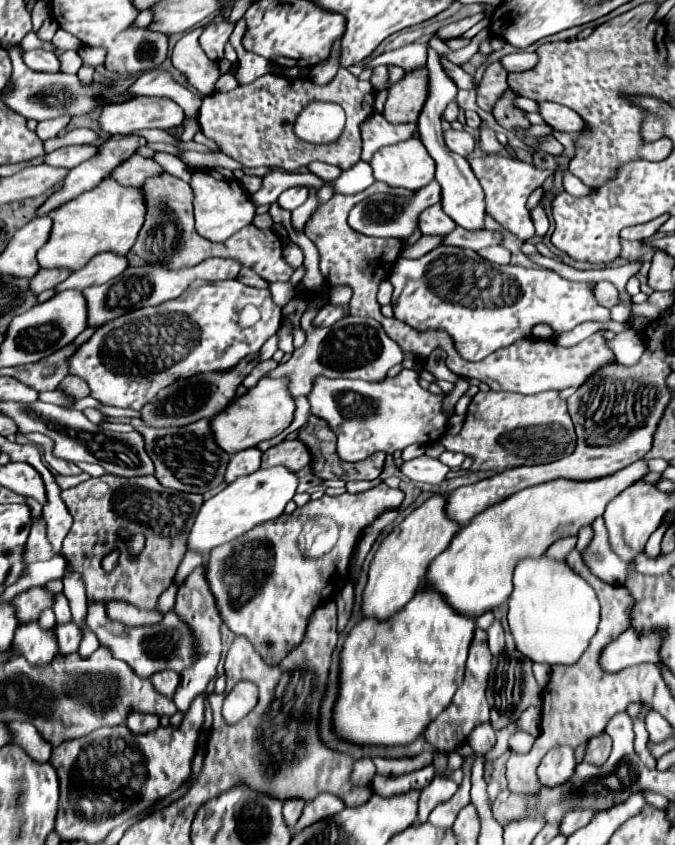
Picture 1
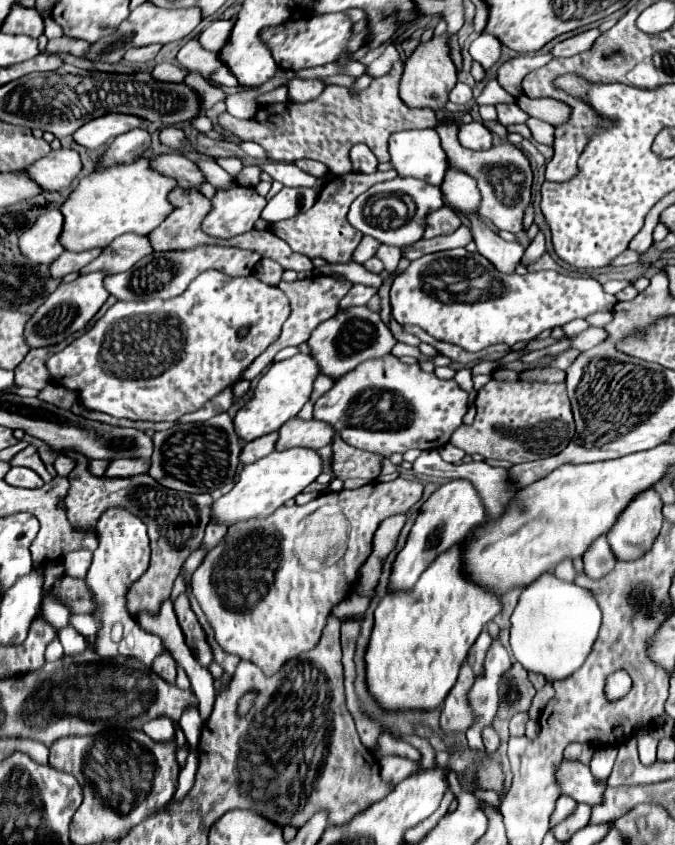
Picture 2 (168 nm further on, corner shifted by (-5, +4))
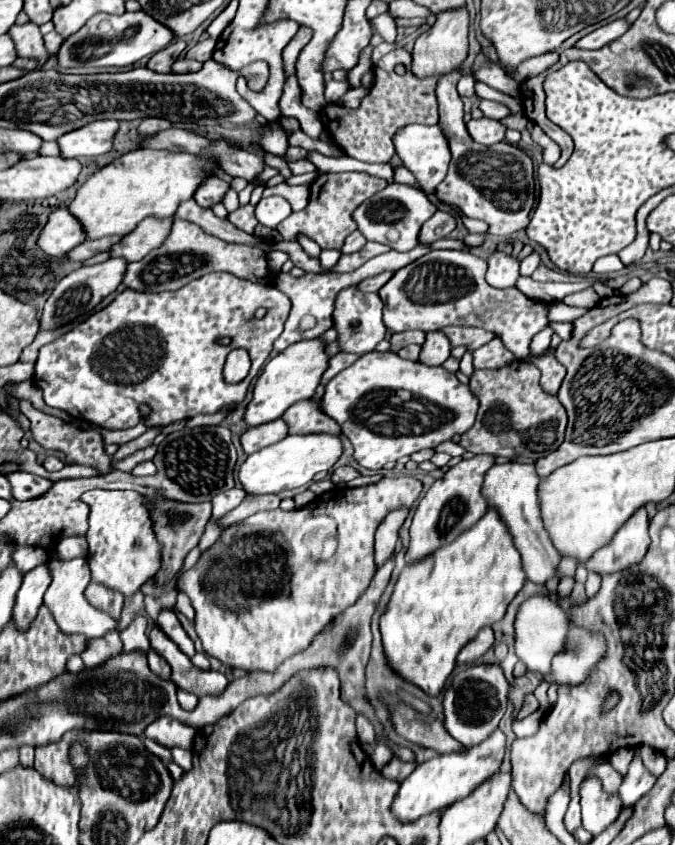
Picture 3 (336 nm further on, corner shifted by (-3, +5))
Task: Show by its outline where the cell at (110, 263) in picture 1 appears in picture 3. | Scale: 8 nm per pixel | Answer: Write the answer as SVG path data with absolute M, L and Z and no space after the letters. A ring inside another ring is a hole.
M147 217L145 221L141 221L141 225L137 225L137 229L133 229L133 233L125 235L109 249L111 257L123 257L127 263L139 261L165 241L171 231L171 223L173 219L153 221L151 217Z

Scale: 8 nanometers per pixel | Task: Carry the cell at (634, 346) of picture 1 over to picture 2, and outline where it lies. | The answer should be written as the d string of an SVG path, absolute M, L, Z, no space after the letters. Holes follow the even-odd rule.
M589 326L587 330L583 330L575 336L569 336L569 342L571 342L573 350L589 350L589 348L597 346L599 342L603 342L605 338L607 338L607 332L603 328Z

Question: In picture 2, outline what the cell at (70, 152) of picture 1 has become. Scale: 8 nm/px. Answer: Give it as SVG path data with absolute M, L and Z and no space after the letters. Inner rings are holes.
M53 150L23 170L45 192L67 188L81 172L81 158L75 150Z

